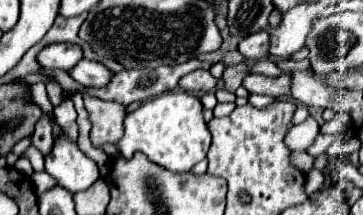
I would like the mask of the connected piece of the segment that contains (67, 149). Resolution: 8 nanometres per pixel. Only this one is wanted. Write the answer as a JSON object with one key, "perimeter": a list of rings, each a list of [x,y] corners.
{"perimeter":[[[62,134],[52,152],[46,156],[44,170],[56,180],[58,186],[74,194],[88,190],[100,178],[98,166],[90,158],[86,158],[78,150],[78,144],[70,142],[66,134]]]}

